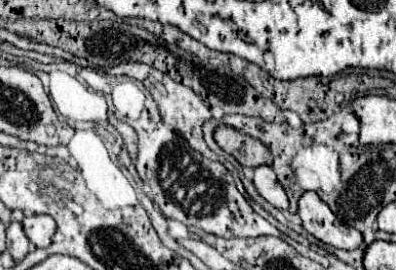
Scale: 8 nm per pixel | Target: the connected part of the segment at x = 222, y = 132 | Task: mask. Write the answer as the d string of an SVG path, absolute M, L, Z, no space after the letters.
M217 126L215 128L215 142L229 154L233 154L241 166L249 166L249 168L257 168L261 164L271 164L273 162L273 156L269 152L269 148L249 136L249 134L243 134L239 130L235 130L233 126Z

